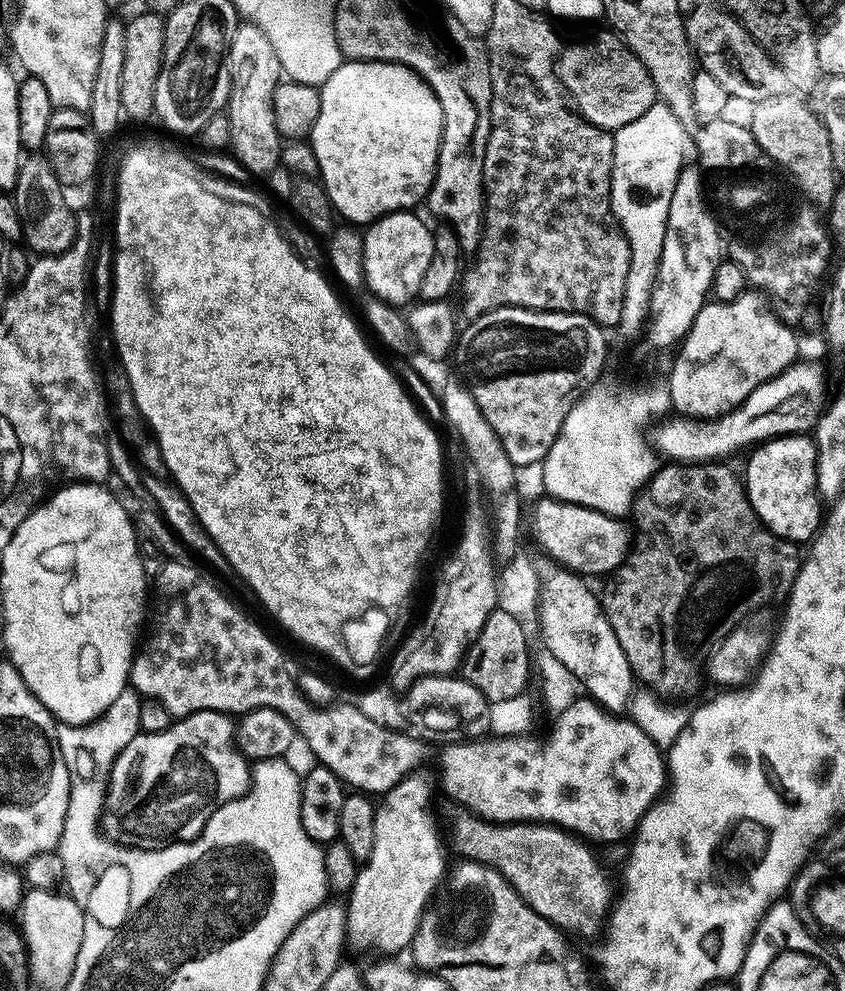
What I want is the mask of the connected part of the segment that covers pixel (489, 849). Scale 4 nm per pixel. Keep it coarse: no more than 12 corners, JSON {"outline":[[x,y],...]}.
{"outline":[[456,810],[446,840],[555,928],[601,931],[614,900],[581,837]]}

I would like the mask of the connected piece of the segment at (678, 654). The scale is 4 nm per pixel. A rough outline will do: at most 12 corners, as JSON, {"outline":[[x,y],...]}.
{"outline":[[668,462],[632,504],[602,603],[660,608],[631,657],[692,696],[751,608],[783,601],[802,548],[727,463]]}

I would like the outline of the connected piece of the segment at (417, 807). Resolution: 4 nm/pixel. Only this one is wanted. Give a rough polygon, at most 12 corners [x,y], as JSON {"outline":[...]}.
{"outline":[[432,784],[376,804],[346,900],[347,943],[396,954],[446,875]]}

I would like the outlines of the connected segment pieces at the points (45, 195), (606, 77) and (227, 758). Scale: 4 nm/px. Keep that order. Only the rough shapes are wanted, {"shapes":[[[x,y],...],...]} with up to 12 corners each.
{"shapes":[[[47,159],[20,161],[14,199],[23,243],[66,251],[76,212]],[[615,31],[565,43],[555,61],[576,110],[631,129],[658,103]],[[233,717],[140,731],[98,824],[126,848],[194,839],[244,796]]]}

